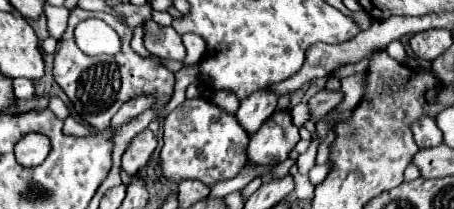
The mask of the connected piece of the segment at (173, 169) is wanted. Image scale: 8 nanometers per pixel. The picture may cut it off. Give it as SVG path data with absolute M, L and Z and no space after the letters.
M203 98L185 100L163 122L163 148L161 148L161 172L167 180L201 180L205 186L213 186L221 180L235 178L243 166L243 146L247 146L247 134L235 120L235 116L219 110L213 102Z

